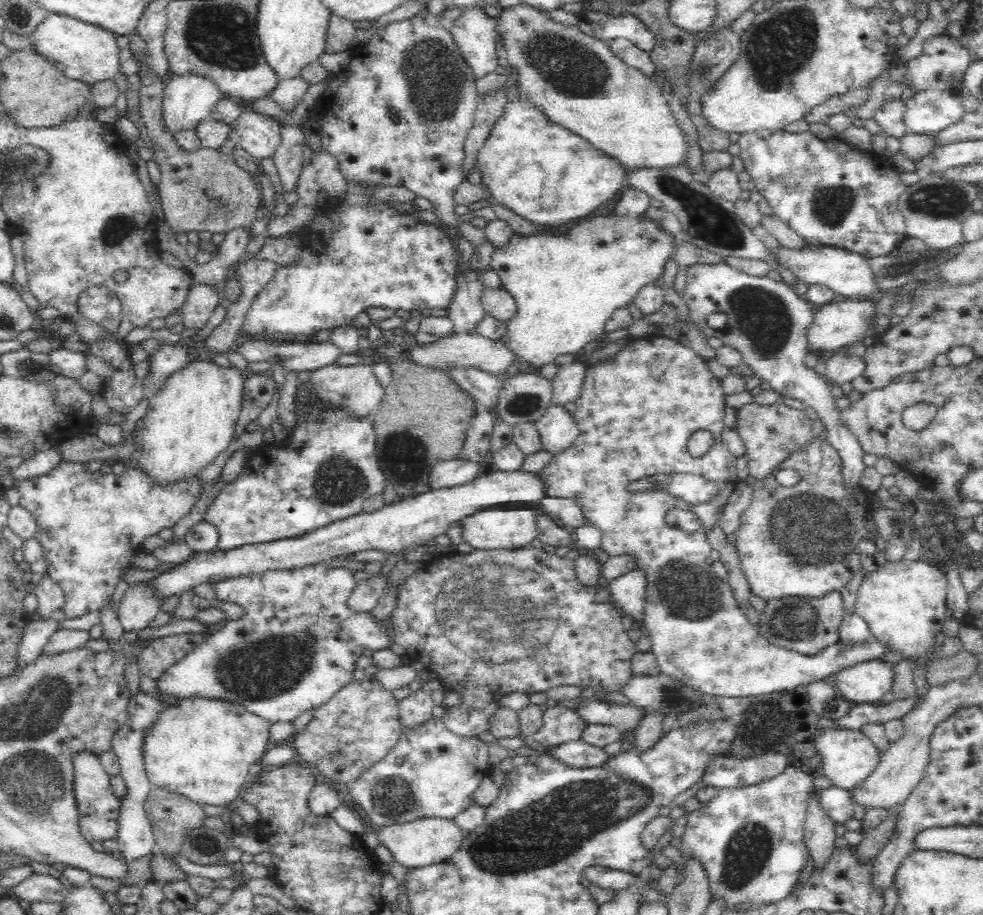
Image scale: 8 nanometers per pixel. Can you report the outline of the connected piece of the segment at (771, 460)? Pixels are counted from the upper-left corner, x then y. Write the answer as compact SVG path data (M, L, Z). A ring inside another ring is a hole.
M780 400L772 405L760 405L756 402L742 405L737 409L737 429L740 438L746 445L747 466L749 475L756 479L761 479L766 476L775 466L778 466L794 449L803 447L812 439L809 434L810 420L806 416L804 410L799 410L797 407L792 408L785 405Z

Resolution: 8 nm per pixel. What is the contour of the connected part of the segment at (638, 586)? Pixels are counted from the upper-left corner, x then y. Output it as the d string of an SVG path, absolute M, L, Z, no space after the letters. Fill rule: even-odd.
M634 570L625 576L609 581L610 601L624 617L634 621L634 628L645 626L645 605L647 592L647 573Z

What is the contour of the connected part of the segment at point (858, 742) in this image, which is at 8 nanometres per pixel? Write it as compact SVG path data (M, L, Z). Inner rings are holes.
M824 729L820 736L816 736L816 747L822 755L824 775L830 779L833 786L844 790L858 788L878 766L880 749L861 731L861 729L836 730Z

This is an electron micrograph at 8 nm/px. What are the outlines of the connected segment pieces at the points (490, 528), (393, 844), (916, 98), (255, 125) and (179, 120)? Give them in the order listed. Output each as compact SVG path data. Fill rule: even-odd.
M530 508L482 509L461 521L462 538L474 549L484 551L515 550L531 546L538 534L538 512Z
M432 817L382 827L378 831L378 838L380 844L390 850L395 862L403 867L422 868L447 861L460 850L466 834L454 819Z
M924 90L905 101L903 122L910 133L934 136L966 114L956 92Z
M242 112L231 124L238 135L238 142L248 154L262 160L272 158L280 145L282 123L268 115L254 112Z
M182 74L182 76L170 76L165 83L164 90L164 120L171 132L180 132L195 128L201 120L210 117L217 108L218 102L226 97L225 93L218 87L218 83L203 76L203 74Z

